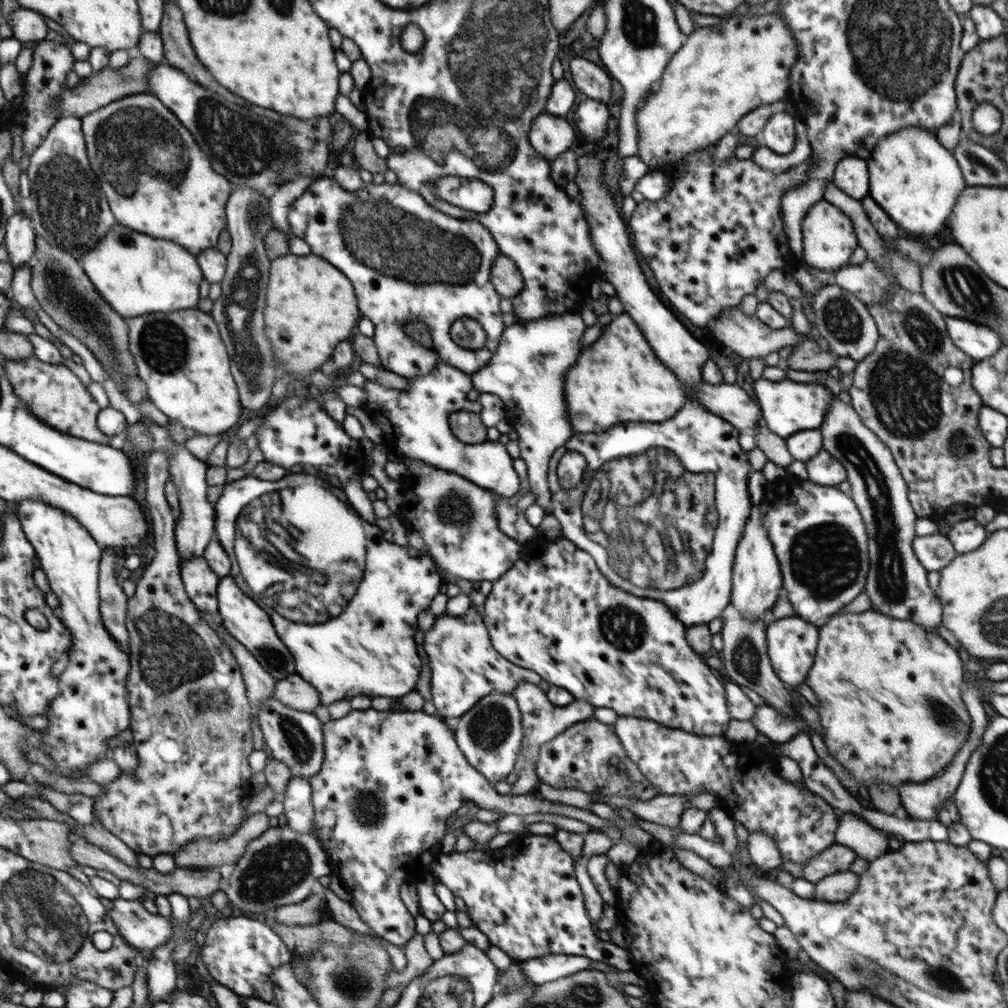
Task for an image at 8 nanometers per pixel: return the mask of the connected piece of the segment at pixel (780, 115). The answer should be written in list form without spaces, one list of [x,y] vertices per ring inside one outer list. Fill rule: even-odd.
[[[780,107],[760,132],[762,144],[778,154],[788,154],[795,147],[794,122],[794,117]]]

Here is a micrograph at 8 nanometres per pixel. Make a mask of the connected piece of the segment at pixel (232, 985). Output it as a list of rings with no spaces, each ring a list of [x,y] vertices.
[[[227,915],[208,930],[201,956],[211,976],[237,995],[278,1005],[269,976],[278,966],[290,963],[294,954],[263,919]]]

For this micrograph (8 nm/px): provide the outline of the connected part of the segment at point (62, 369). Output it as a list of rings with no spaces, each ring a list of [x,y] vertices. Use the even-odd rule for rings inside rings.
[[[32,355],[24,360],[6,359],[5,368],[14,391],[21,396],[22,401],[26,401],[26,405],[30,406],[34,414],[37,414],[46,425],[78,439],[109,444],[110,438],[102,434],[96,426],[96,418],[100,412],[98,404],[88,394],[80,378],[74,372],[70,372],[66,366],[62,366],[62,363],[50,364]]]

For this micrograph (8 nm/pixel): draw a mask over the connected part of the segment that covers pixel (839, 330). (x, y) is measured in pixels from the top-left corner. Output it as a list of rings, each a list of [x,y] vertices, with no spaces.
[[[830,283],[820,288],[812,296],[810,316],[818,334],[826,339],[828,346],[837,356],[848,356],[854,361],[862,361],[874,349],[879,337],[877,324],[867,306],[851,292]]]

